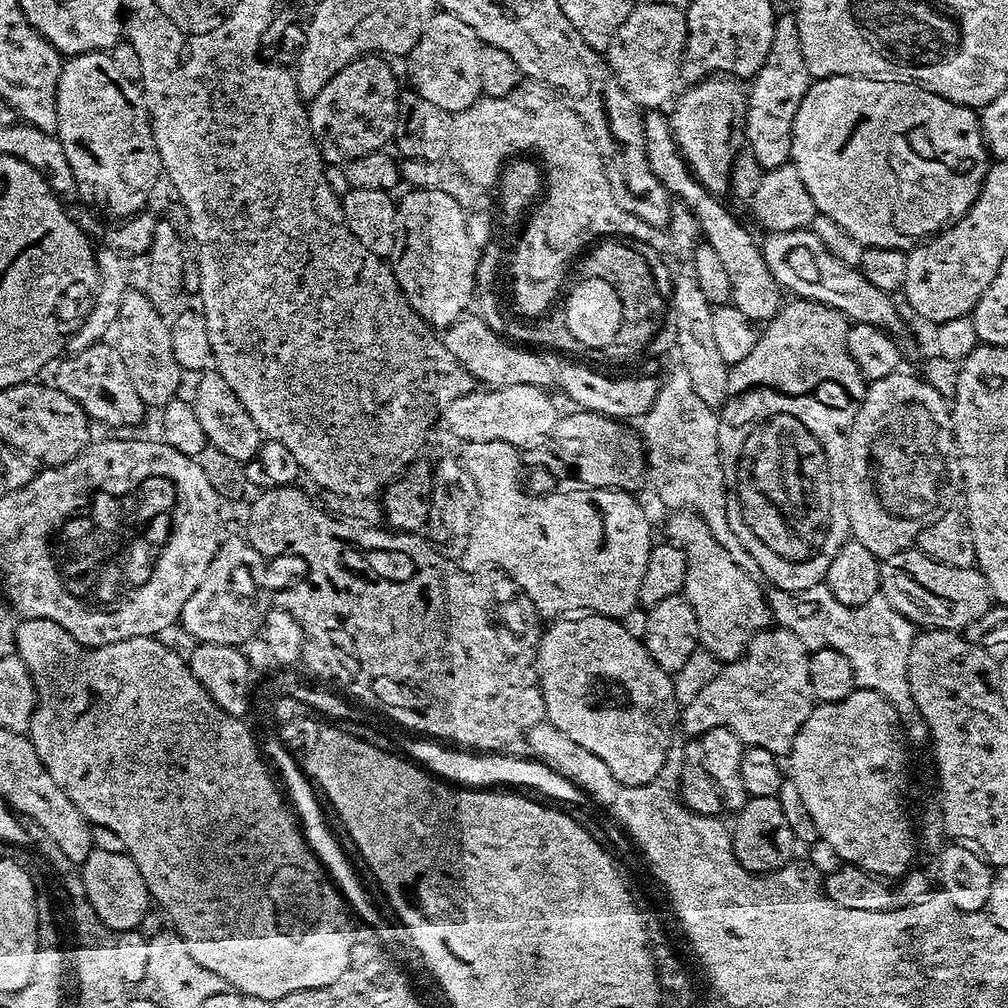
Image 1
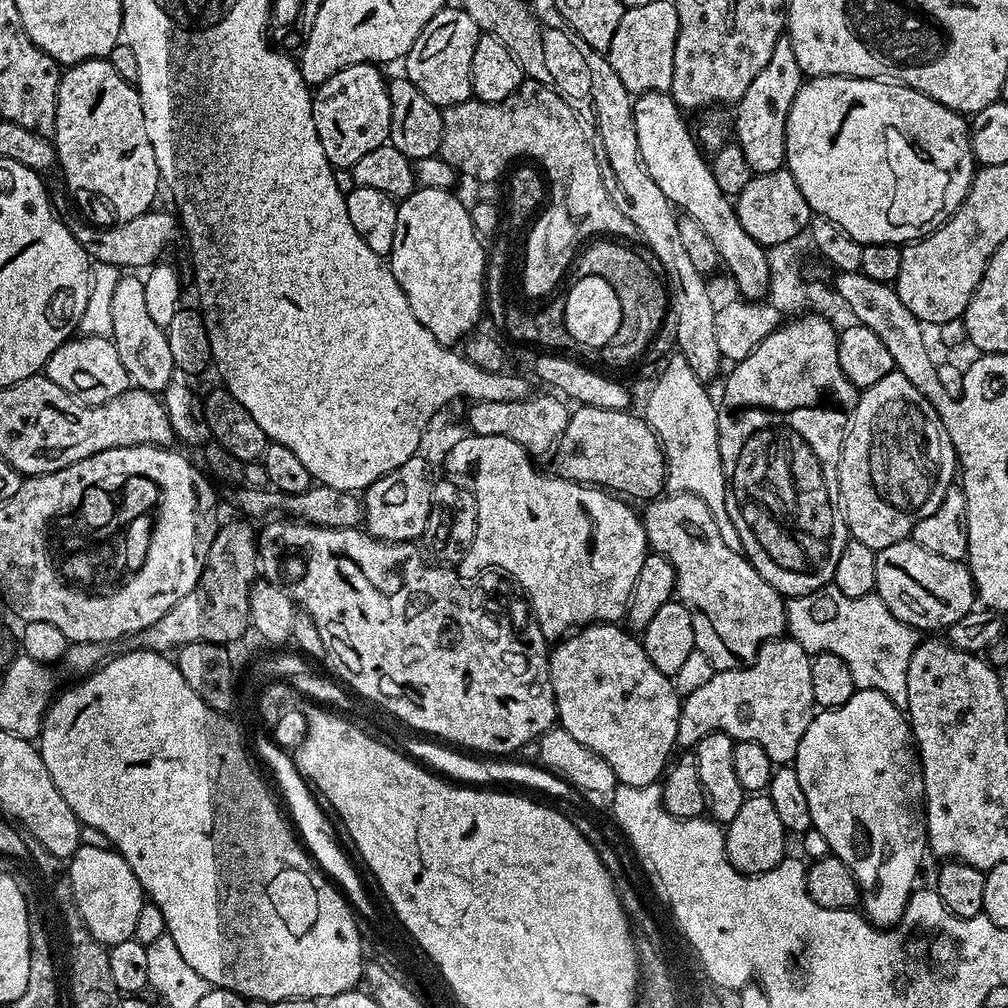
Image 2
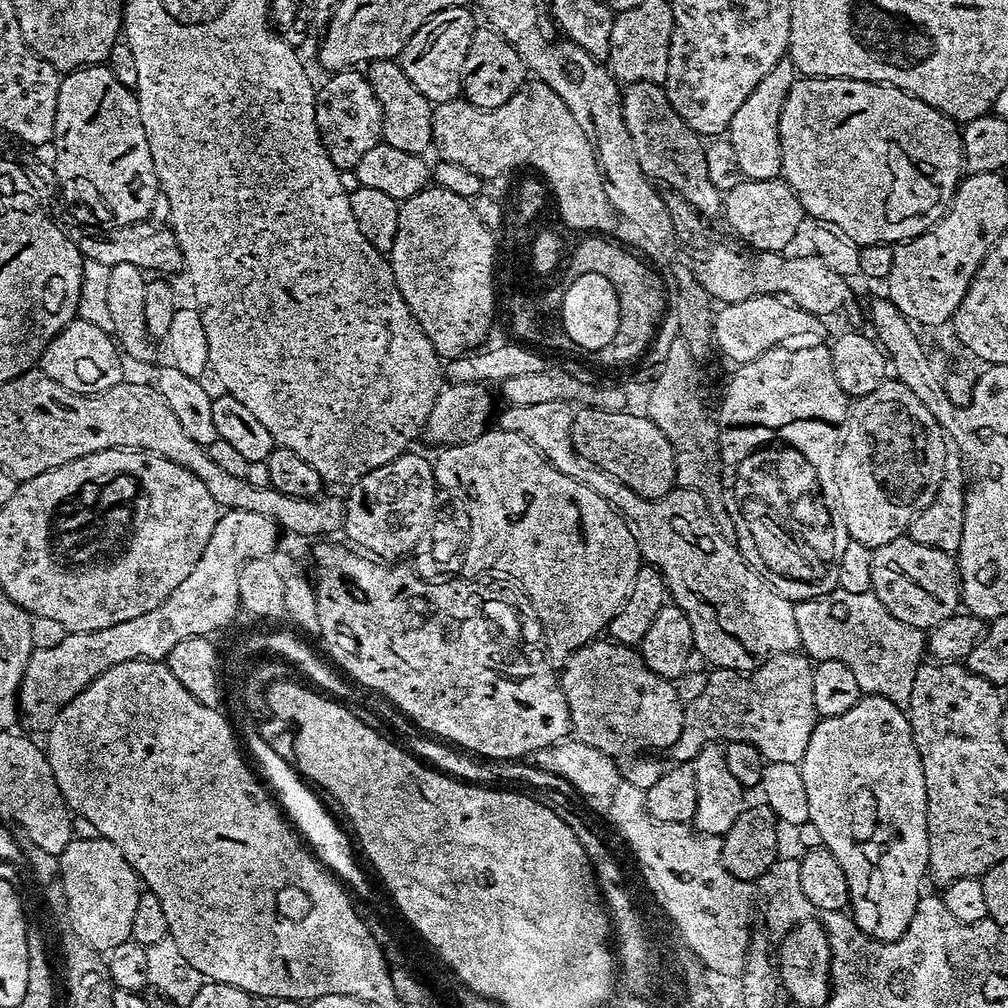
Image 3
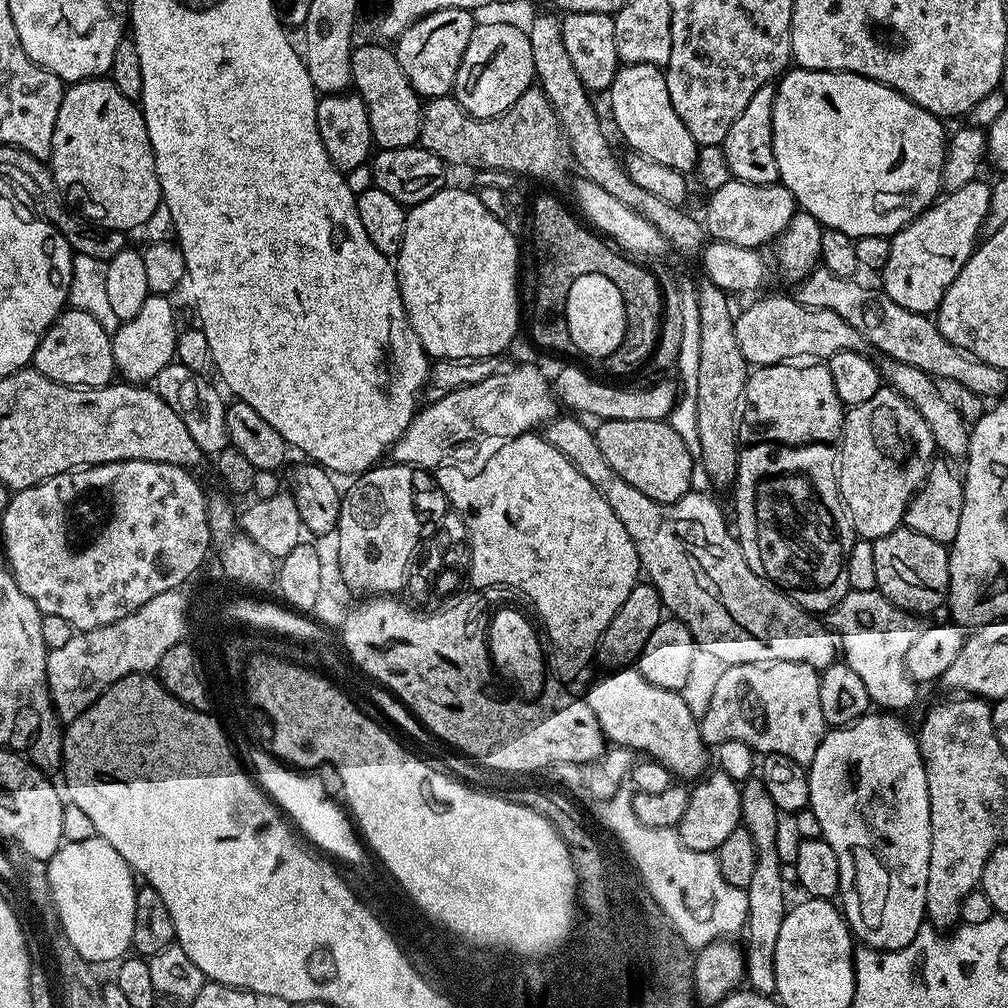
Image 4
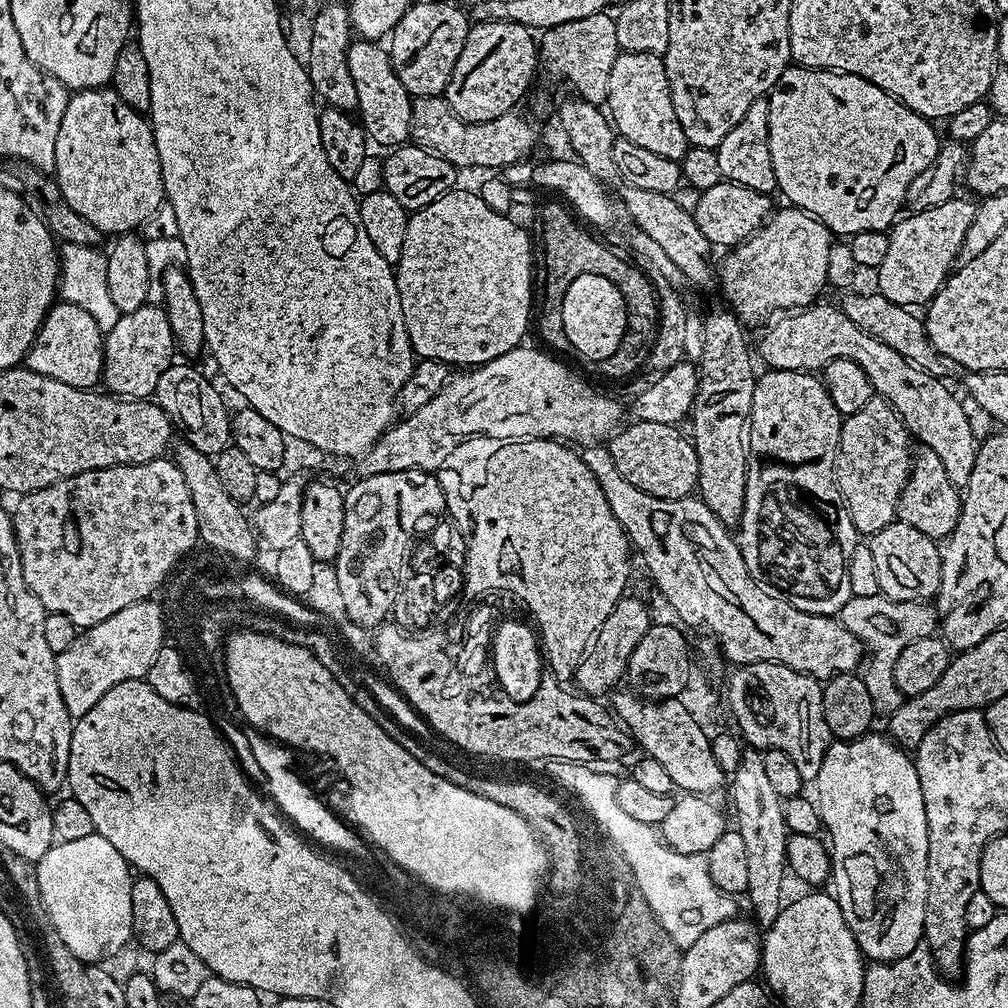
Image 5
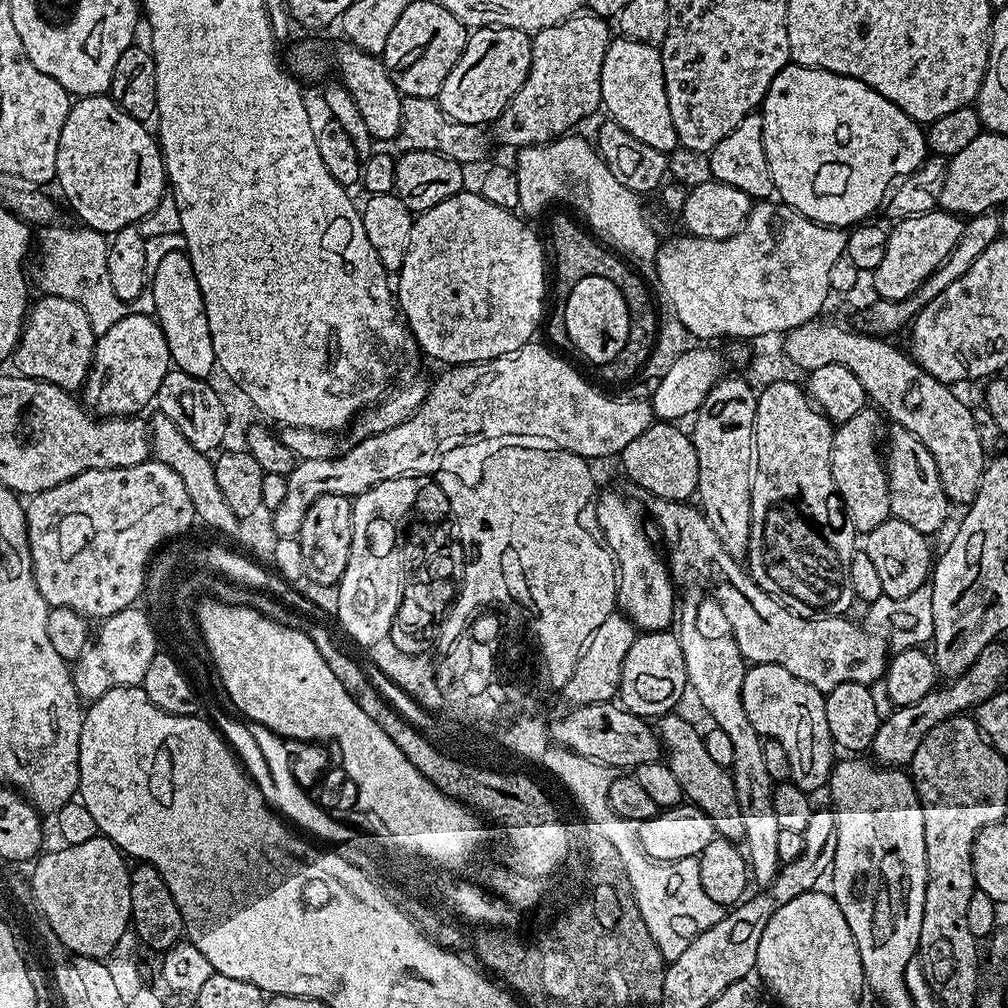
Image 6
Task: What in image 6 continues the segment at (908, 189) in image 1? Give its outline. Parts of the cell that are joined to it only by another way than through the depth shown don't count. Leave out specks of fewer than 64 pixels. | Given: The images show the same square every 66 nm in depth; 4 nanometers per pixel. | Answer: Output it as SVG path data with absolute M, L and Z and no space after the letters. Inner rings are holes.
M789 62L783 70L770 82L770 90L764 95L764 103L760 112L762 118L762 138L764 139L764 149L766 150L766 162L770 166L772 175L772 186L775 195L785 204L789 204L795 212L802 213L806 218L810 218L819 224L827 224L834 228L851 229L853 226L867 221L885 203L890 189L905 176L923 164L929 155L926 132L921 125L912 120L894 102L882 98L878 90L866 86L866 82L855 80L849 76L839 76L833 72L827 72L821 68L807 68L801 64Z

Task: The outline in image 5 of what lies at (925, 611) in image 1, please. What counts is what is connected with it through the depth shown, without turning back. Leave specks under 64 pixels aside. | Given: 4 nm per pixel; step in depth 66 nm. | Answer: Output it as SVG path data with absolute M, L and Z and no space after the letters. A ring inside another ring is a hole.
M896 520L882 530L871 533L867 541L870 554L874 554L874 571L878 574L881 593L892 601L931 601L940 588L940 558L942 548L922 530L906 526L906 522Z

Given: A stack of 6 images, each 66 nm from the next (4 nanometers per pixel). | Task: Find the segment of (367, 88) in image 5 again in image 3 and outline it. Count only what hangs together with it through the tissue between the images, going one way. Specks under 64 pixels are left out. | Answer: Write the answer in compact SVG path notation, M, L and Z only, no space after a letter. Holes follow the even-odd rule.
M395 59L371 61L367 65L366 75L374 90L374 98L378 98L384 111L383 143L395 146L398 150L427 153L427 148L429 151L433 147L432 101L417 90L414 82L410 82L410 78L406 78Z

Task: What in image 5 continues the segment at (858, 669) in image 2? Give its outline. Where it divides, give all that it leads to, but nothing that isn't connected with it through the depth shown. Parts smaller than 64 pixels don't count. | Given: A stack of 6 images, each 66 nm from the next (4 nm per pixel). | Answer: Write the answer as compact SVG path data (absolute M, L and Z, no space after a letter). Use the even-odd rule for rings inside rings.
M883 594L870 597L853 596L838 614L838 618L844 628L860 639L865 651L869 653L870 666L865 667L863 678L866 682L866 690L870 693L872 705L879 715L891 715L904 699L894 682L893 668L898 660L898 654L911 642L916 642L918 638L935 635L938 628L935 609L925 601L892 601Z

